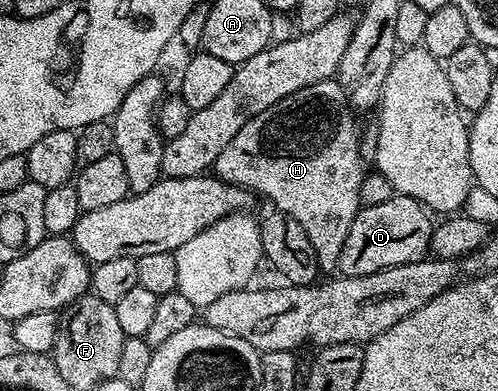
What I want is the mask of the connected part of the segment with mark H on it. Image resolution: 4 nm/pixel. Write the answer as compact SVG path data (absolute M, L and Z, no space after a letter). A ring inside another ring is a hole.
M335 78L318 81L309 88L298 89L246 121L246 125L234 134L230 143L218 154L214 164L217 179L244 187L257 196L265 195L273 208L294 217L294 221L306 229L306 237L310 237L310 245L314 245L316 260L324 273L335 272L339 268L346 233L350 233L350 225L362 206L360 186L364 183L364 163L360 160L355 118L357 116L340 82Z

